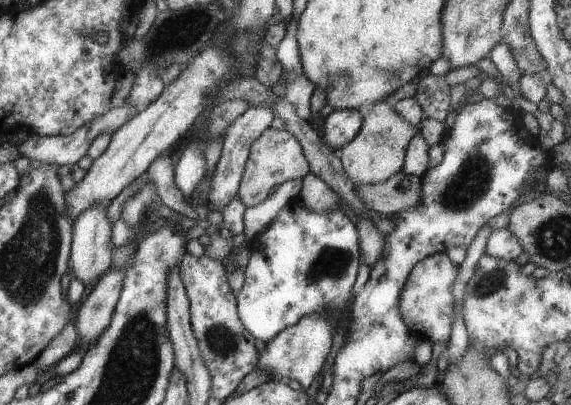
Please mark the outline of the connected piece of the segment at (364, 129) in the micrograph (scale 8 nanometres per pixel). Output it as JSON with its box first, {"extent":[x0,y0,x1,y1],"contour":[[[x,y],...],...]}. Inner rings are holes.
{"extent":[337,103,417,185],"contour":[[[374,103],[372,110],[364,114],[357,134],[337,154],[343,174],[356,185],[385,182],[402,169],[406,146],[416,132],[417,128],[402,119],[388,103]]]}

